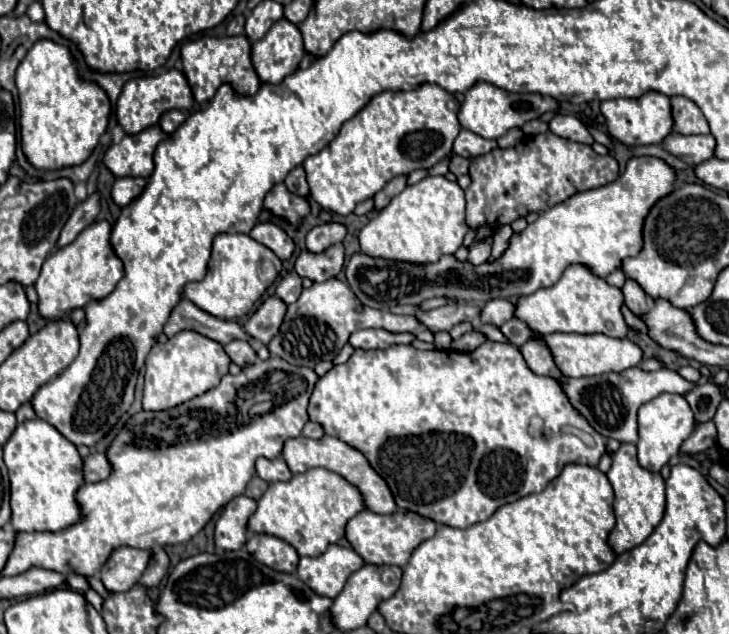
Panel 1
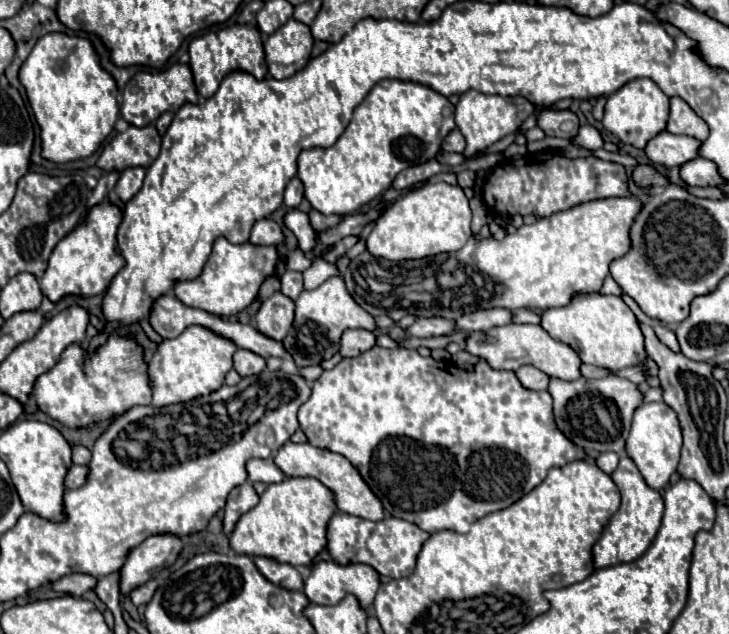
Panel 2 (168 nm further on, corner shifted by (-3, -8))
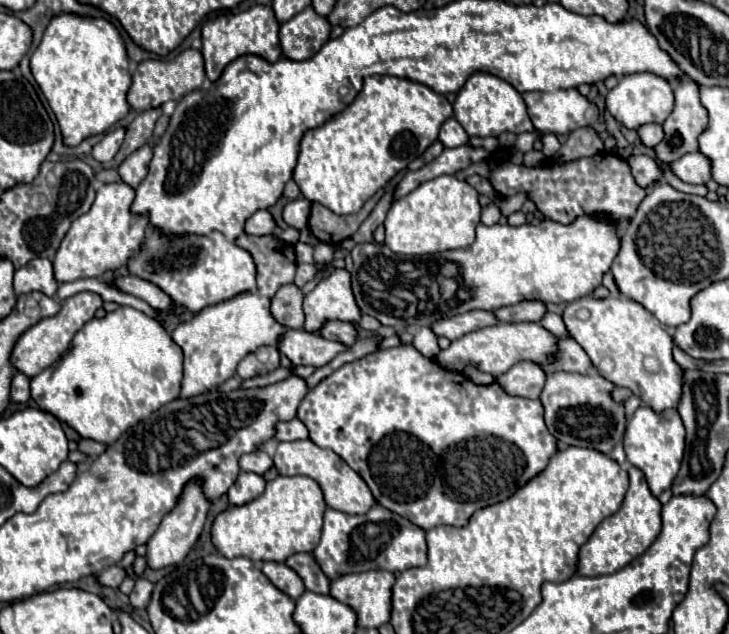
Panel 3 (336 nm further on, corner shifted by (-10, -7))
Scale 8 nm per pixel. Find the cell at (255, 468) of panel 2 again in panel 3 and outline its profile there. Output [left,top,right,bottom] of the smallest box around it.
[239,449,273,475]

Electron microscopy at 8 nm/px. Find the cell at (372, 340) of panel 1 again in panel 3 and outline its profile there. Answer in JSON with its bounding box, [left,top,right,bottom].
[319,321,359,347]

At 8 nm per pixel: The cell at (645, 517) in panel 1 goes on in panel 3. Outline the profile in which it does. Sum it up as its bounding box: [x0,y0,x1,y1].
[579,467,661,575]

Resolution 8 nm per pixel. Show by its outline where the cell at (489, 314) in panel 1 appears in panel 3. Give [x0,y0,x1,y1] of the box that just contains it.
[539,311,567,337]

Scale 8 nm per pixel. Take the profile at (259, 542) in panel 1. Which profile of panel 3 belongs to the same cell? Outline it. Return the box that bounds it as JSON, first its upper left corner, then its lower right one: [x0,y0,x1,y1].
[261,563,305,599]

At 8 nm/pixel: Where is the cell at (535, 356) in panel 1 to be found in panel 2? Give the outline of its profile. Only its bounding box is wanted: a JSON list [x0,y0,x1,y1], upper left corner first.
[516,366,550,390]

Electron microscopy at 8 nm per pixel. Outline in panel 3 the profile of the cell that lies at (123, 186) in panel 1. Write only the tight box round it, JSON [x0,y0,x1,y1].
[119,145,151,187]

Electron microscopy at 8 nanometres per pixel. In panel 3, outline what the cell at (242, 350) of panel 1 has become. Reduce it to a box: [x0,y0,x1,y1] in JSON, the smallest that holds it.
[237,345,279,379]

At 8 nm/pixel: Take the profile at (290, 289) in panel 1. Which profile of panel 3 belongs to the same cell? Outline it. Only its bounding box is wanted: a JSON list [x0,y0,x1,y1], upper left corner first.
[295,263,317,289]

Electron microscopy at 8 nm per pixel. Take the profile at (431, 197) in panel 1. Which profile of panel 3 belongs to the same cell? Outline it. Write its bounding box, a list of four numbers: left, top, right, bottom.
[385,175,479,255]

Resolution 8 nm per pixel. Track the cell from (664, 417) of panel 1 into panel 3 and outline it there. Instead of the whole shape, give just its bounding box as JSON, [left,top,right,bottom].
[623,405,685,497]

